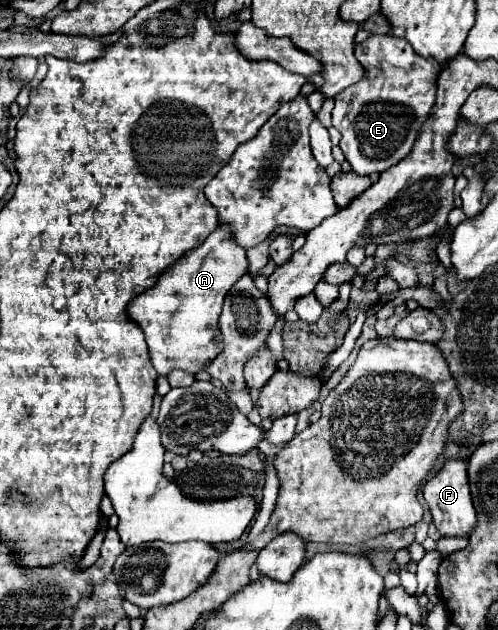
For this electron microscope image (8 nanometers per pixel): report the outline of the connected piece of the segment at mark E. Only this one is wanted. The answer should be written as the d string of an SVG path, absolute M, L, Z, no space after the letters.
M370 35L364 43L356 45L354 53L356 53L356 59L362 63L366 75L360 83L344 89L344 93L334 97L332 125L342 133L340 149L346 161L352 165L352 171L360 175L372 175L372 173L382 173L390 169L410 153L418 137L418 131L424 119L428 117L428 111L434 105L438 71L434 71L434 59L424 59L420 55L414 55L414 49L410 47L410 43L394 35Z

